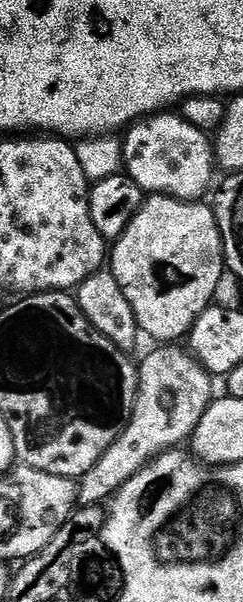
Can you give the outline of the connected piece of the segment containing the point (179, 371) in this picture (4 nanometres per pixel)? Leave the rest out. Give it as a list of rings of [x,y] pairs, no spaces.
[[[156,346],[156,349],[144,361],[139,361],[138,371],[140,385],[136,391],[136,405],[132,411],[132,417],[124,425],[120,437],[108,447],[106,454],[102,454],[101,460],[108,460],[108,476],[96,476],[96,480],[92,480],[92,484],[88,484],[88,496],[100,496],[100,488],[104,488],[104,492],[113,494],[119,492],[131,476],[137,476],[157,456],[183,445],[180,443],[183,440],[185,443],[196,431],[200,419],[204,417],[204,412],[214,399],[213,377],[200,365],[199,360],[192,355],[191,351],[184,349],[183,352],[180,346]]]

